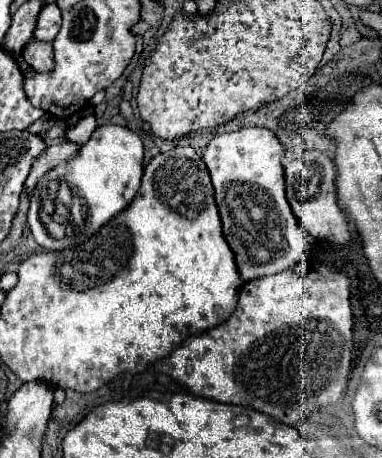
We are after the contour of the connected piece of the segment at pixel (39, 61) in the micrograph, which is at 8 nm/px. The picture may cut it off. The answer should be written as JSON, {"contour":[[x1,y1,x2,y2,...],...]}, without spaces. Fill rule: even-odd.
{"contour":[[30,40,28,46,22,50,22,56,38,72,54,70,54,48,50,42]]}

